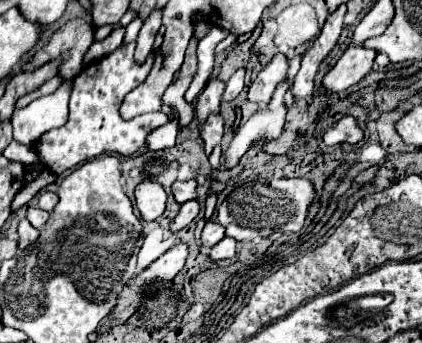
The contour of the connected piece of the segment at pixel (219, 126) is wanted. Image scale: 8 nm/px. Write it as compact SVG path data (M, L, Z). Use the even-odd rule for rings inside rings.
M211 115L207 119L207 123L199 129L199 133L201 133L201 139L205 143L205 155L209 157L211 151L217 145L221 145L221 137L223 137L223 119L221 119L221 115Z

